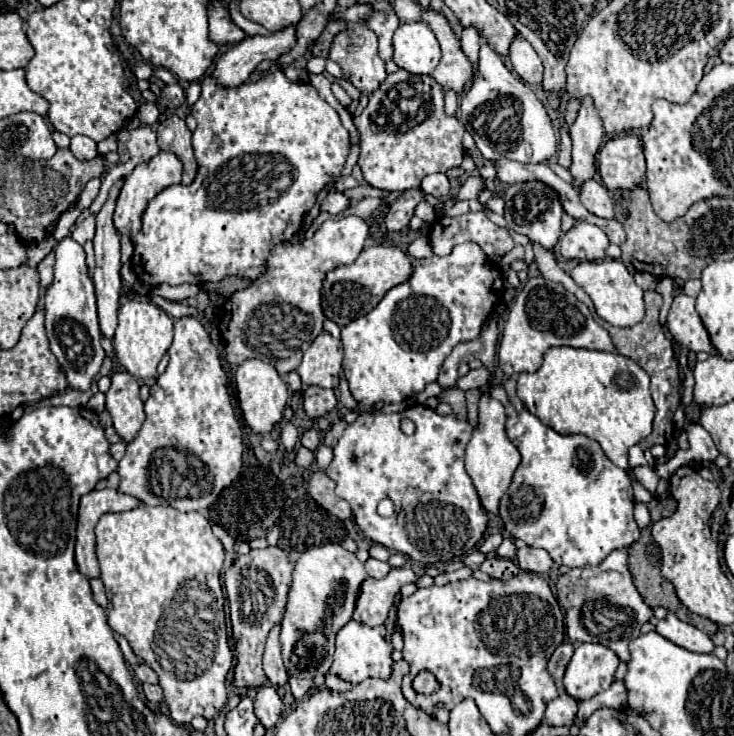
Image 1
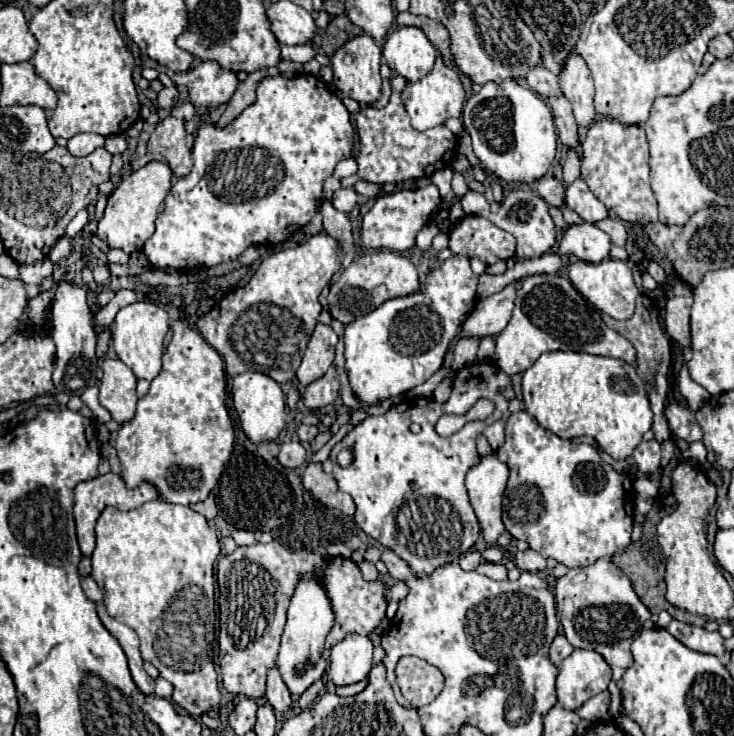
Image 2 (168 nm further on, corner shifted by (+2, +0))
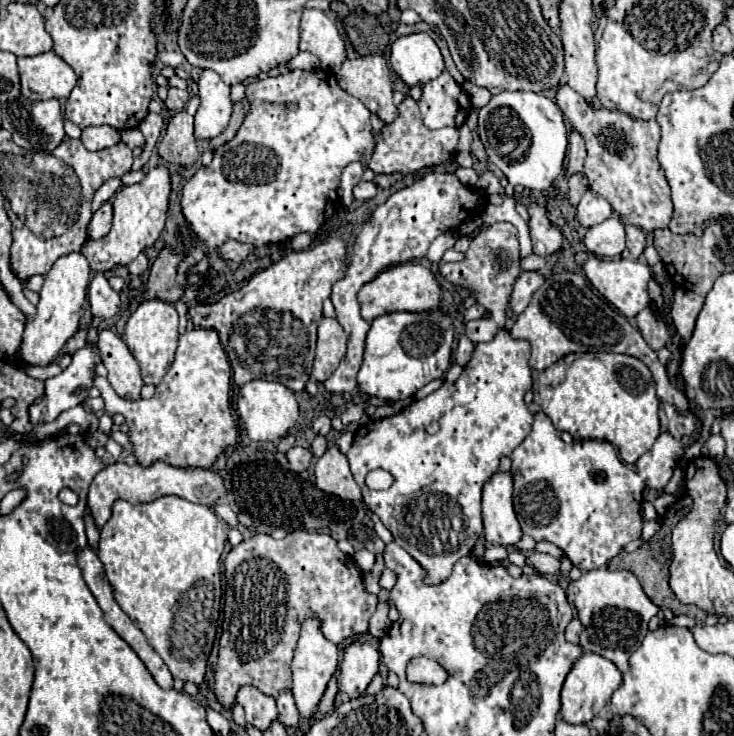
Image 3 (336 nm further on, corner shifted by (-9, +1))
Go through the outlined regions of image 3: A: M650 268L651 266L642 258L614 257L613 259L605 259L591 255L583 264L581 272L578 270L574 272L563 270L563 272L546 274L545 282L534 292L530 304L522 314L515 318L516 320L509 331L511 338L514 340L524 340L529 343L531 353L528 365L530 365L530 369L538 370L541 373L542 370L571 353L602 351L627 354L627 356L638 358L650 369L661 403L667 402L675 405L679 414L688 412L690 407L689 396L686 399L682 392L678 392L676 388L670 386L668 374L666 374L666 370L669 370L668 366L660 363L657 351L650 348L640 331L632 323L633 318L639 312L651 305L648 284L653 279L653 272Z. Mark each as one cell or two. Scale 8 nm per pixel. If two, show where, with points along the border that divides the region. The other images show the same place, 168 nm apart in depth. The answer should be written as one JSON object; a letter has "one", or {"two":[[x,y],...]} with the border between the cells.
{"A":{"two":[[581,271],[590,285],[631,322]]}}

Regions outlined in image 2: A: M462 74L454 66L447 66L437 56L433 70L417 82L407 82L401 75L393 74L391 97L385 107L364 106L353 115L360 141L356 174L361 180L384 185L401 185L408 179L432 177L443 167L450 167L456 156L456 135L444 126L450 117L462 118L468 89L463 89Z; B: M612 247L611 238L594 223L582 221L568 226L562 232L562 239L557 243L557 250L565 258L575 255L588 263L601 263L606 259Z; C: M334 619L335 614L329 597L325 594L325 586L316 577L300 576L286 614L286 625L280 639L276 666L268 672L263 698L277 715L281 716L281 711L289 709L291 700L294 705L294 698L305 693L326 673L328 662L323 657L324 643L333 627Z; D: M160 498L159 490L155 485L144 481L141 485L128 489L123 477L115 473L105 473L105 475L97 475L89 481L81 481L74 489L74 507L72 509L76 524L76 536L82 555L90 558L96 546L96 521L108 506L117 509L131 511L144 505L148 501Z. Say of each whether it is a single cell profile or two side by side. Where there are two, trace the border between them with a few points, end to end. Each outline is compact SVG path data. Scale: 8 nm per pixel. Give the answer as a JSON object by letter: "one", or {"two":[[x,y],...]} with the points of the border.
{"A":{"two":[[408,83],[401,90],[400,99],[410,123],[418,130],[443,126]]},"B":"one","C":{"two":[[276,666],[282,682],[294,697]]},"D":"one"}

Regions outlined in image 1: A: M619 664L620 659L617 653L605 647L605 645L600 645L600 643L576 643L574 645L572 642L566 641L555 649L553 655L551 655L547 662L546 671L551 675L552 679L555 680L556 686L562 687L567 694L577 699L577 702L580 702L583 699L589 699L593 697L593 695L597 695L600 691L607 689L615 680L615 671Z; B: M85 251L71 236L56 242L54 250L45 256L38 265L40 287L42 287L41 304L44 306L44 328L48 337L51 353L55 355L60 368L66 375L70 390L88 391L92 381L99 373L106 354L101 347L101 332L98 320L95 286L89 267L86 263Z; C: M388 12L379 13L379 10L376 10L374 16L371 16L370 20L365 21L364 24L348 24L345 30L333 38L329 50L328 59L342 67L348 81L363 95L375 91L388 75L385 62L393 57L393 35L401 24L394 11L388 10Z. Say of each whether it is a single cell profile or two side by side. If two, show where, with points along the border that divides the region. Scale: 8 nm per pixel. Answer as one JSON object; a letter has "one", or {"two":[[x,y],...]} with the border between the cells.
{"A":{"two":[[575,645],[564,669],[564,675],[561,680],[562,687]]},"B":{"two":[[54,250],[51,281],[43,291]]},"C":{"two":[[364,24],[375,33],[377,37],[377,53],[384,62]]}}

